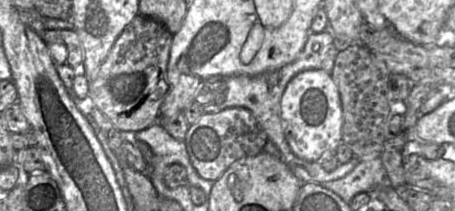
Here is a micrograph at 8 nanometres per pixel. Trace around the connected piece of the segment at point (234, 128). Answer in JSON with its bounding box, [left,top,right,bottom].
[185,107,268,181]

